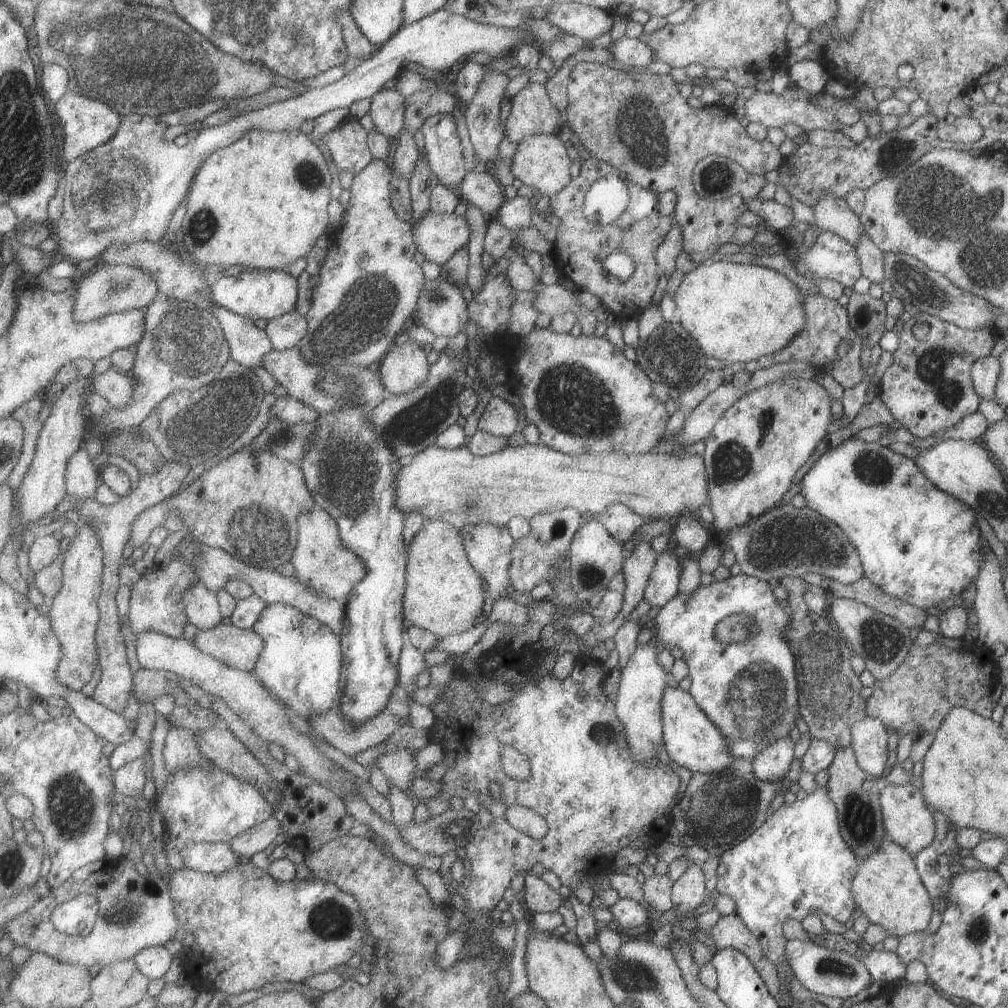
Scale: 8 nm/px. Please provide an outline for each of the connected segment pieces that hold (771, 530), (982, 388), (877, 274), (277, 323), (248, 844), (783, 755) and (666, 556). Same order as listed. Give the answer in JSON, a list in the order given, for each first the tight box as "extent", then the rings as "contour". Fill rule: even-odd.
[{"extent":[714,502,864,585],"contour":[[[790,502],[777,504],[748,524],[714,538],[734,552],[744,574],[760,580],[816,573],[824,576],[824,580],[836,579],[848,585],[864,577],[858,552],[843,530],[818,512],[794,507]]]},{"extent":[970,355,1000,402],"contour":[[[988,355],[984,358],[978,358],[972,364],[970,376],[976,394],[981,399],[996,402],[996,385],[1000,378],[1000,360],[998,360],[998,357]]]},{"extent":[856,234,886,283],"contour":[[[866,234],[858,238],[856,244],[856,254],[860,260],[862,274],[868,278],[871,283],[881,283],[886,279],[884,270],[884,255],[881,248]]]},{"extent":[266,312,309,351],"contour":[[[291,312],[269,321],[266,327],[268,334],[274,340],[276,351],[290,350],[301,344],[308,336],[309,318],[300,312]]]},{"extent":[231,814,284,859],"contour":[[[274,814],[269,821],[263,822],[261,825],[235,837],[231,842],[234,852],[251,859],[258,852],[264,852],[266,848],[270,848],[284,830],[283,822]]]},{"extent":[751,736,795,782],"contour":[[[789,736],[778,738],[778,742],[772,742],[762,750],[751,764],[753,773],[766,782],[781,781],[788,773],[794,759],[795,743]]]},{"extent":[645,545,680,608],"contour":[[[674,545],[657,554],[654,570],[650,575],[650,582],[646,585],[645,598],[651,607],[662,608],[679,594],[680,555]]]}]

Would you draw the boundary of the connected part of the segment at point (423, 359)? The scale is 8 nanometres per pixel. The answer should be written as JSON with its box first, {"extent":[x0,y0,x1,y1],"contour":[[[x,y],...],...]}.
{"extent":[379,339,433,394],"contour":[[[416,339],[408,341],[405,345],[394,348],[379,367],[379,371],[386,386],[393,394],[408,394],[420,388],[424,382],[428,382],[433,365],[428,362],[428,353],[423,344]]]}

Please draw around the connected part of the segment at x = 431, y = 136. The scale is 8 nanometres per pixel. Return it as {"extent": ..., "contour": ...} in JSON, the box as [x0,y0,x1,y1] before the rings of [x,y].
{"extent":[423,113,470,189],"contour":[[[444,113],[431,116],[423,132],[432,168],[441,182],[453,189],[462,189],[470,168],[456,116]]]}

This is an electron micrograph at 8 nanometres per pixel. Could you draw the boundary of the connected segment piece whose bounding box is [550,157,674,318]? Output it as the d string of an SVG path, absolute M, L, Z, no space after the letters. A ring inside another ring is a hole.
M590 157L582 163L581 173L573 180L572 184L550 198L550 207L555 215L557 223L557 253L559 260L559 272L569 279L577 288L588 290L598 296L602 305L615 316L632 318L644 311L651 303L652 296L656 292L658 279L660 278L660 266L656 260L656 251L666 234L670 232L674 219L671 216L662 216L659 211L659 197L655 192L646 190L630 179L625 182L630 190L630 202L628 208L612 224L594 224L586 218L586 192L598 178L619 173L614 166L610 166L604 160ZM612 252L626 252L634 260L634 274L632 278L622 284L614 284L607 279L604 270L604 260Z

